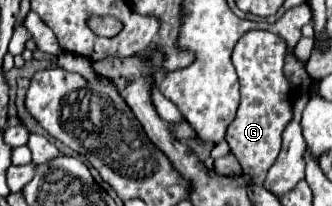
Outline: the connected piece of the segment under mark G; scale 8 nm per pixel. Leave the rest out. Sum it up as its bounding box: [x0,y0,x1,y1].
[226,30,294,184]

